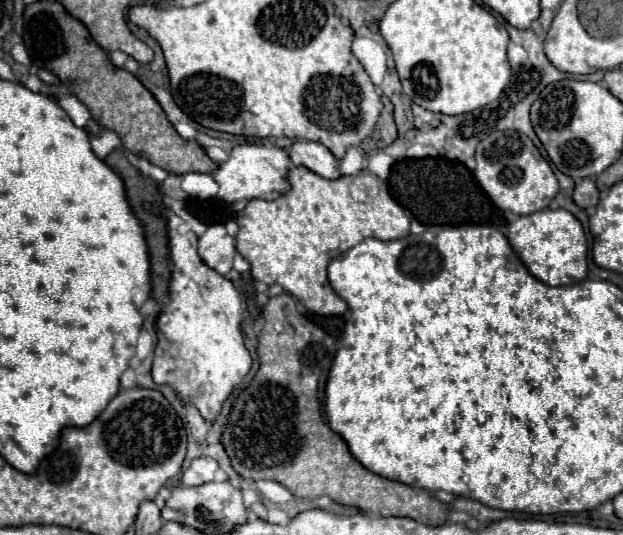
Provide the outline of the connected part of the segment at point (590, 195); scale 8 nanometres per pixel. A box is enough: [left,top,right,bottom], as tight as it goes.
[574,179,598,209]

